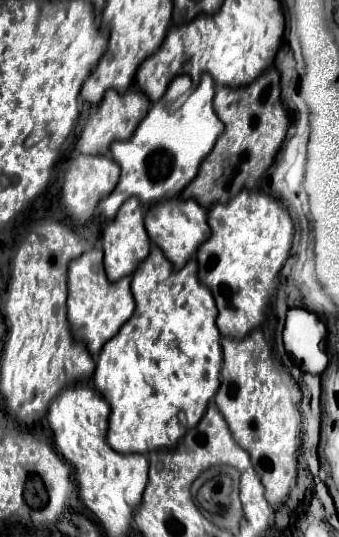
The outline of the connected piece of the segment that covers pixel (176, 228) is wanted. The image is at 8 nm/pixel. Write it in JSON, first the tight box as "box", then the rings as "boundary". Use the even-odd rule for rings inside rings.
{"box":[145,198,211,270],"boundary":[[[171,198],[167,202],[157,202],[155,206],[151,206],[145,216],[145,226],[151,242],[155,242],[163,250],[163,254],[173,262],[175,270],[183,268],[199,250],[199,246],[211,236],[211,228],[207,224],[207,210],[195,200],[183,198]]]}

